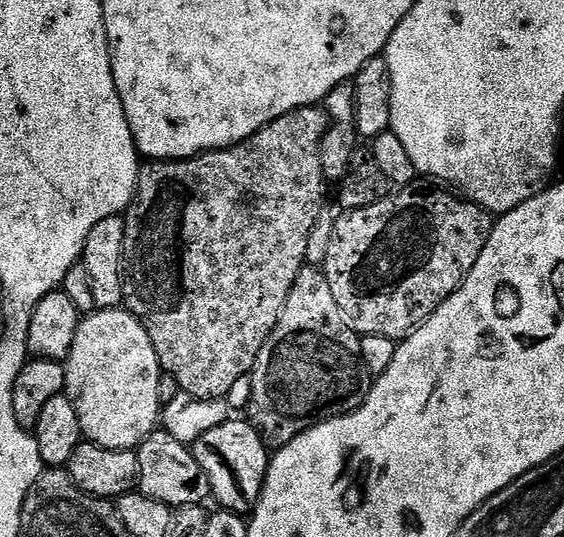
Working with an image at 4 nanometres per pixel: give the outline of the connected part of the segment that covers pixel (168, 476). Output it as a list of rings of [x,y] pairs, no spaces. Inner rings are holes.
[[[155,431],[136,450],[140,471],[137,492],[171,507],[202,505],[211,496],[208,475],[194,458],[191,446],[172,439],[164,431]]]

